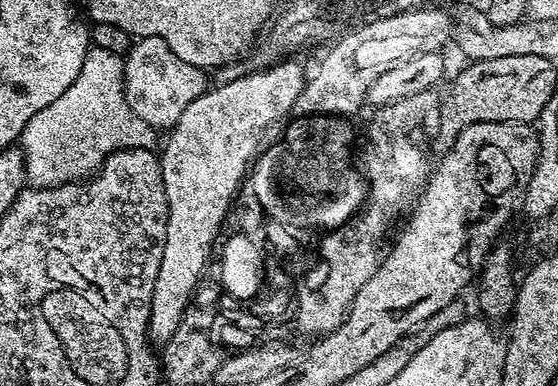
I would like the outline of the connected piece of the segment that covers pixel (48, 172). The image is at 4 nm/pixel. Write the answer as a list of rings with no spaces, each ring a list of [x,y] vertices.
[[[90,49],[71,88],[67,88],[59,100],[31,116],[19,139],[30,187],[80,182],[96,174],[110,154],[118,150],[143,150],[154,145],[155,130],[128,106],[124,70],[122,55]]]

